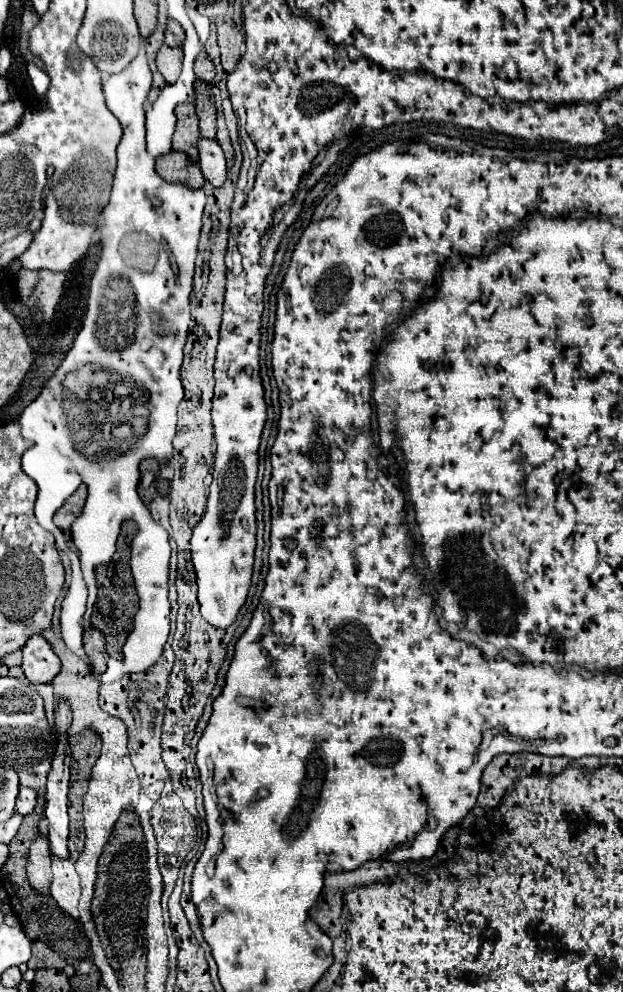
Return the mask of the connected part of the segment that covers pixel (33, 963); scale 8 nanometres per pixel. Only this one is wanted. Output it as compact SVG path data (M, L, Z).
M35 941L33 943L33 957L27 961L29 969L41 969L41 967L55 967L55 969L63 969L67 963L65 959L61 959L55 951L51 951L45 943Z

